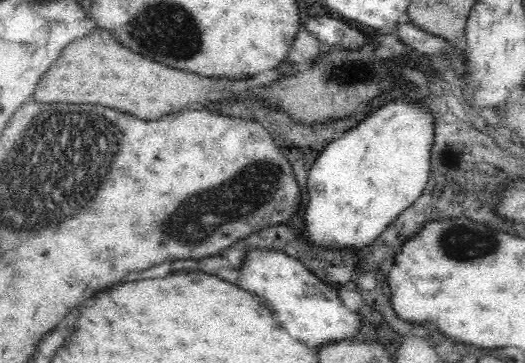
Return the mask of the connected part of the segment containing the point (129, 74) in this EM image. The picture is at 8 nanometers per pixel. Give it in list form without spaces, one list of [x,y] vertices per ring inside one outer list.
[[[92,30],[92,34],[74,40],[62,49],[62,56],[54,60],[48,71],[40,76],[30,100],[42,100],[42,104],[100,104],[114,110],[128,112],[142,120],[158,120],[164,114],[178,112],[182,108],[200,110],[206,102],[228,96],[226,78],[198,78],[192,72],[172,70],[162,64],[150,62],[144,56],[122,48],[110,32]]]

